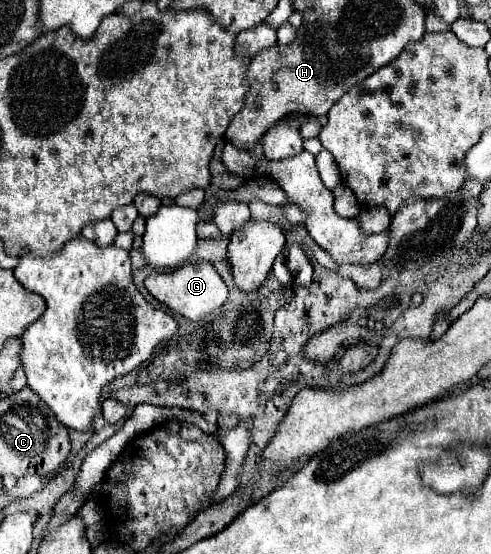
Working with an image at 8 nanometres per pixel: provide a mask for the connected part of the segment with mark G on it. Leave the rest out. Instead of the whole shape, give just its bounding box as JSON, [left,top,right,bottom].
[146,262,228,320]

